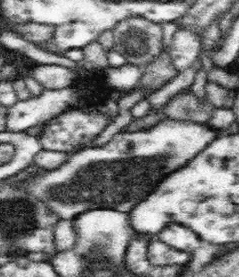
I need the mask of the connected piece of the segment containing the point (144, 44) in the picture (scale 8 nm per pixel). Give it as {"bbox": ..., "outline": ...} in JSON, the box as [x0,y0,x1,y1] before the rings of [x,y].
{"bbox":[113,18,162,65],"outline":[[[132,18],[116,26],[113,34],[114,49],[128,63],[145,65],[162,52],[162,30],[162,24]]]}

